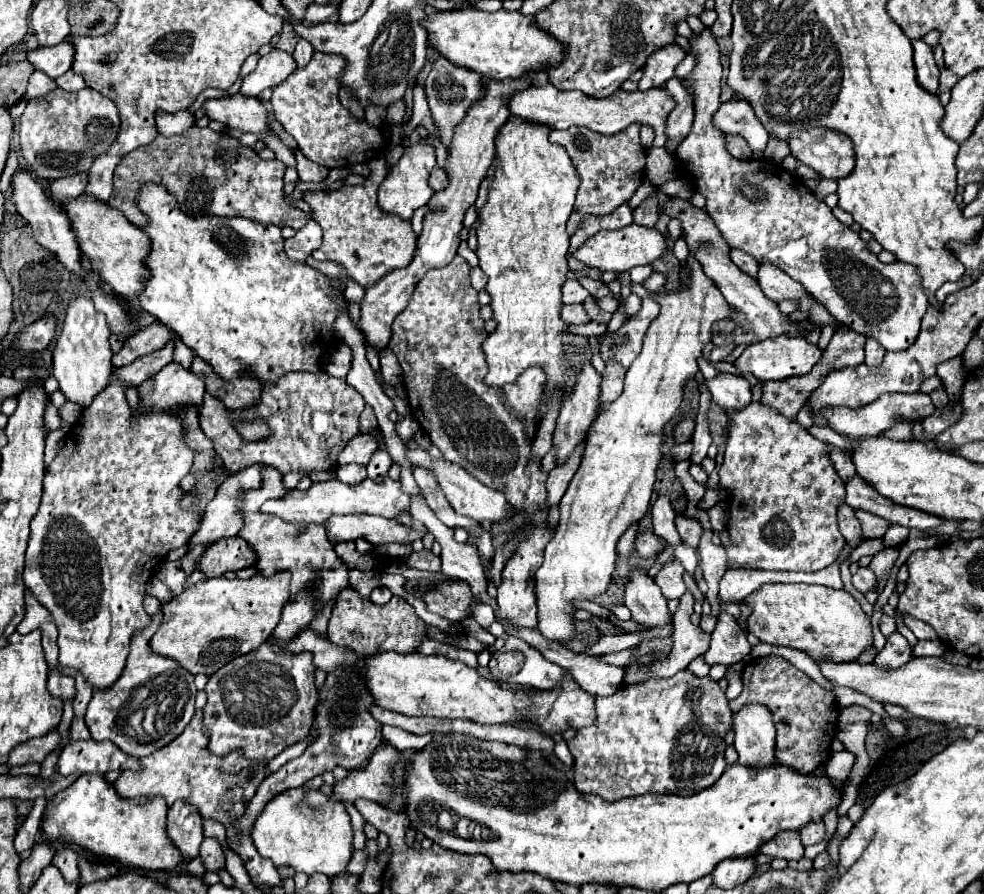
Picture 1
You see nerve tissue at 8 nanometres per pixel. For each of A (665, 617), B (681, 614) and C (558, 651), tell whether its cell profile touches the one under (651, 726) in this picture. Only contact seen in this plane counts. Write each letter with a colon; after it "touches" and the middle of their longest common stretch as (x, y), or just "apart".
A: apart
B: touches (666, 678)
C: touches (608, 694)

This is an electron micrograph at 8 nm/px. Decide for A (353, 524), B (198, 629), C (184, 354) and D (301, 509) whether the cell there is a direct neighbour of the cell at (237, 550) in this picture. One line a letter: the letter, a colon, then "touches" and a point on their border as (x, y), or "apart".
A: apart
B: touches (215, 577)
C: apart
D: apart

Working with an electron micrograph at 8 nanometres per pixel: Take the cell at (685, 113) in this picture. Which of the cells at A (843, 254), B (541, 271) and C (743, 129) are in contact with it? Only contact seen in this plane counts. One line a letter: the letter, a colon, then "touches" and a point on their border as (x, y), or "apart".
A: touches (693, 115)
B: apart
C: apart

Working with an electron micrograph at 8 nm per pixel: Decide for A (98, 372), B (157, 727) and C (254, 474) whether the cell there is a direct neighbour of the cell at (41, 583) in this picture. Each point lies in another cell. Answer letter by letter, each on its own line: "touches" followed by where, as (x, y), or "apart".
A: touches (95, 397)
B: touches (126, 658)
C: touches (196, 528)

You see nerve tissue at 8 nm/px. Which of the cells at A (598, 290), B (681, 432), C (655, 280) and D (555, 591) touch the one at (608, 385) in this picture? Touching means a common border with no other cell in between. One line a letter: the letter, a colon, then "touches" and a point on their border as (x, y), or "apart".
A: apart
B: apart
C: apart
D: touches (618, 394)

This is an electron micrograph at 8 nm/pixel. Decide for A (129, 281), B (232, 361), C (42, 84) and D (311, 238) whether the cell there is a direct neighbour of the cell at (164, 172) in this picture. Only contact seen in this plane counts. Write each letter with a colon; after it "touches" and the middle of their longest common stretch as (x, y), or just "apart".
A: touches (124, 216)
B: touches (188, 214)
C: apart
D: touches (306, 216)

